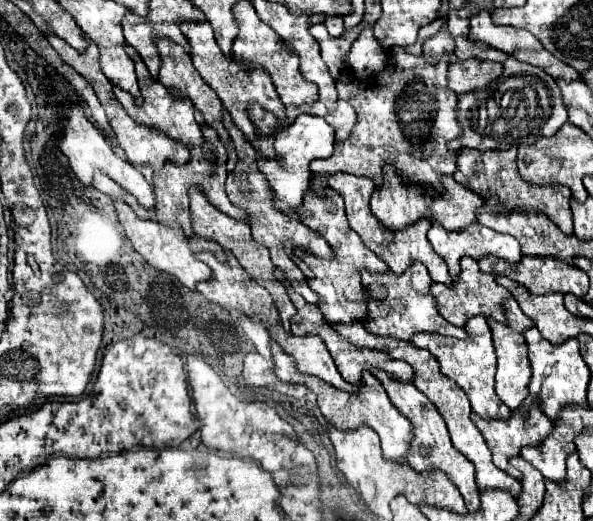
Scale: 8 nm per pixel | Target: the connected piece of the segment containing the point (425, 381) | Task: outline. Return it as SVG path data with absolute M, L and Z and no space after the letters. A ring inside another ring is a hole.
M353 322L353 324L337 324L333 326L343 338L347 338L353 346L357 348L371 348L371 350L381 350L381 352L387 352L391 358L395 360L405 360L413 370L415 370L415 386L437 406L437 410L441 412L441 416L445 418L447 422L447 428L449 428L449 434L451 434L451 442L453 446L463 454L467 456L473 466L475 466L475 480L477 480L477 486L479 486L479 492L483 492L485 488L501 488L509 494L513 494L513 498L519 498L521 494L521 482L507 476L503 470L499 470L493 462L491 462L491 454L489 454L489 446L485 446L485 440L481 436L481 432L477 430L477 426L471 422L471 406L469 406L469 398L467 394L463 394L463 390L449 378L445 378L439 370L439 364L437 360L427 352L427 350L421 350L417 346L413 346L411 342L401 342L401 340L395 340L395 338L381 338L381 336L375 336L371 332L367 332L359 322Z

